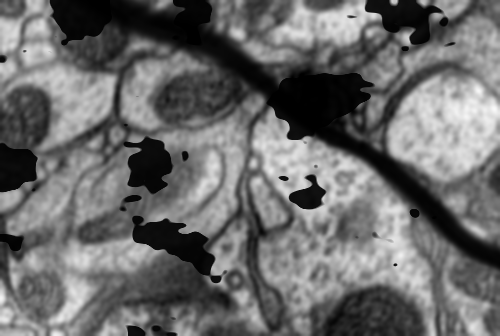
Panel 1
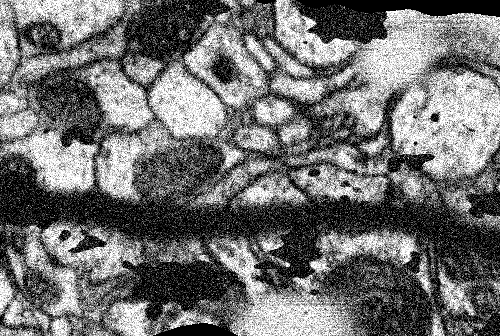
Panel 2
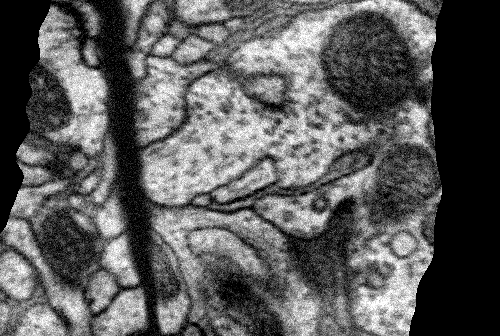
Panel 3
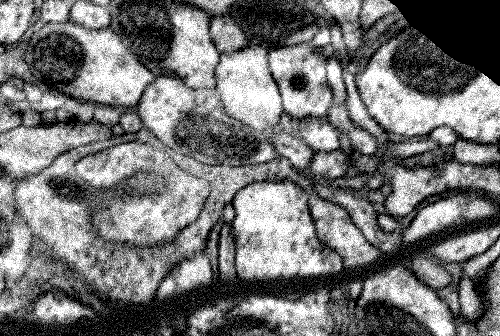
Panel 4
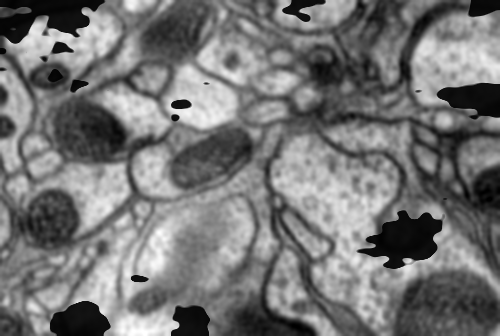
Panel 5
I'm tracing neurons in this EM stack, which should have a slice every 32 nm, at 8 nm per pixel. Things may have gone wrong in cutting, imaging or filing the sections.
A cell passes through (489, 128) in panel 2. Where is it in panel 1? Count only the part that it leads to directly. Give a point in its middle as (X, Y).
(447, 122)

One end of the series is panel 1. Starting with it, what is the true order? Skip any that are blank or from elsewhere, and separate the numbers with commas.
1, 3, 5, 4, 2

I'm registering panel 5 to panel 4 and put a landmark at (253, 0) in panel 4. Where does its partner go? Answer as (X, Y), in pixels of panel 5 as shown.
(147, 36)

